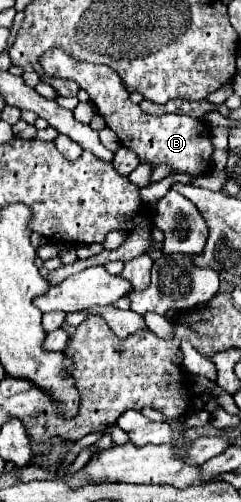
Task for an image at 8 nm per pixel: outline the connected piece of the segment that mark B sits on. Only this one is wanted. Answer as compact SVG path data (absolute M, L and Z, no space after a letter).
M57 47L43 53L41 67L49 77L71 79L81 89L85 89L91 97L91 103L97 107L97 113L105 119L107 127L117 133L121 145L137 153L141 163L149 163L151 167L169 165L175 173L189 173L191 177L199 177L207 173L207 165L211 163L213 143L209 139L211 135L209 125L205 125L203 121L187 115L161 115L161 117L147 115L145 111L141 111L137 103L129 99L127 89L123 87L119 75L111 67L77 61Z

